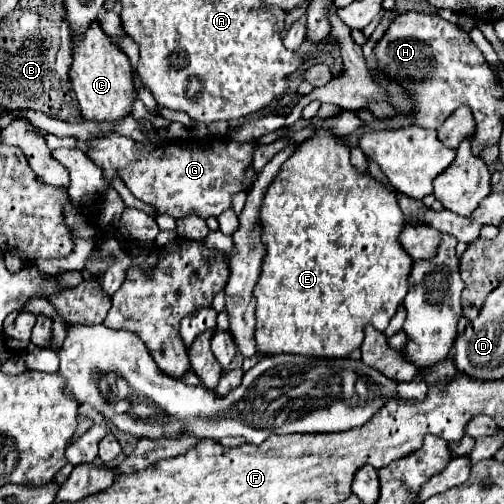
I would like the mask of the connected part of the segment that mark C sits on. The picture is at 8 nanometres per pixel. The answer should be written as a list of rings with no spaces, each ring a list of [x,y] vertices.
[[[93,23],[79,43],[73,43],[73,65],[71,65],[71,89],[81,105],[81,115],[91,121],[119,121],[131,115],[135,103],[133,69],[119,47],[103,33],[99,23]]]

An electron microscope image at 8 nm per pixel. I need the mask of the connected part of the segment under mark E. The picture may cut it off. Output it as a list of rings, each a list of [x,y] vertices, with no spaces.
[[[323,125],[313,137],[303,141],[297,151],[283,163],[279,169],[279,175],[273,179],[269,185],[265,199],[263,199],[263,209],[261,209],[261,223],[263,223],[263,233],[261,241],[265,245],[265,255],[263,255],[263,265],[261,265],[261,275],[255,285],[255,299],[257,299],[257,329],[255,329],[255,341],[257,341],[257,351],[259,353],[297,353],[297,355],[315,355],[315,357],[347,357],[353,349],[357,349],[365,337],[365,327],[373,325],[379,331],[385,331],[391,317],[395,315],[397,307],[401,305],[403,297],[407,295],[409,289],[409,273],[413,259],[405,253],[405,249],[399,243],[399,233],[405,227],[405,217],[397,205],[397,195],[391,191],[387,185],[381,181],[373,179],[369,173],[363,173],[355,169],[349,161],[349,151],[351,147],[339,141],[339,137]]]

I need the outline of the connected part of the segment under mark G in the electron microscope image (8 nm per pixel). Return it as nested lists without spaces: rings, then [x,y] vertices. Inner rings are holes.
[[[109,133],[91,139],[85,155],[103,169],[103,177],[109,185],[117,175],[125,187],[137,199],[151,205],[157,215],[171,215],[179,221],[191,213],[209,219],[227,211],[231,197],[245,189],[243,177],[257,145],[257,141],[237,143],[229,139],[207,139],[207,149],[201,149],[197,143],[163,143],[153,151],[139,151],[137,141]]]

